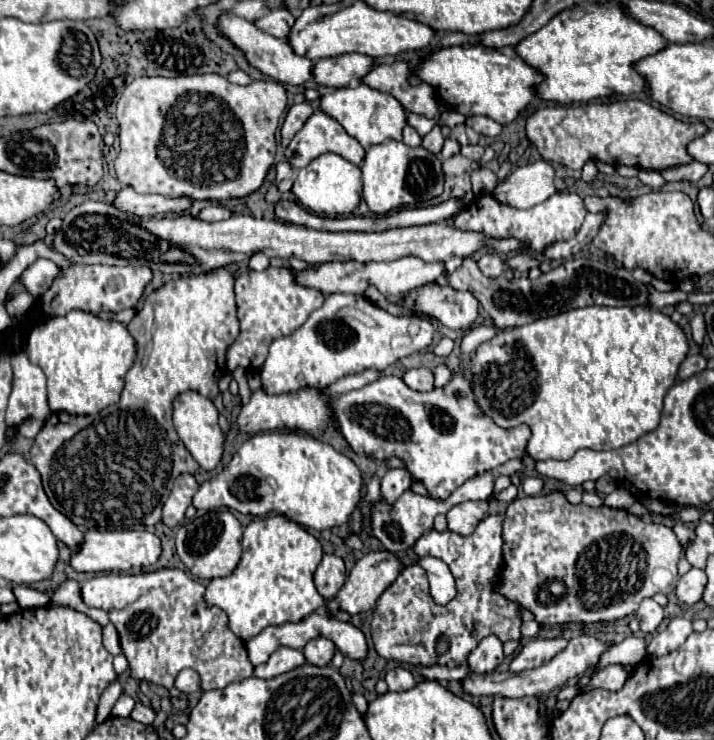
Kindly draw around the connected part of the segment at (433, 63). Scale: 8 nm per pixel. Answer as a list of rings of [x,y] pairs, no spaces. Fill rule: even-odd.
[[[477,44],[471,48],[453,46],[431,52],[419,66],[417,76],[411,78],[411,84],[419,82],[429,82],[437,98],[445,100],[463,116],[487,116],[499,124],[509,124],[537,96],[537,86],[543,82],[543,74],[523,62],[513,46],[487,48]]]

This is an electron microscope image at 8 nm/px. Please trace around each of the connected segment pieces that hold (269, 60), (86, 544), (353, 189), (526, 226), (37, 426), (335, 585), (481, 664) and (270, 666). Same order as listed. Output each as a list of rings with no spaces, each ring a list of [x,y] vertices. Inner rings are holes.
[[[225,14],[219,18],[219,26],[221,26],[221,32],[235,44],[239,46],[249,64],[259,68],[263,74],[275,78],[277,82],[281,84],[295,84],[295,86],[301,86],[309,80],[313,80],[313,68],[315,68],[315,62],[313,60],[307,60],[307,56],[295,56],[295,52],[291,52],[291,44],[287,44],[287,40],[279,40],[259,28],[255,28],[253,22],[247,22],[235,14]]]
[[[145,528],[131,530],[87,530],[83,542],[71,552],[71,568],[75,572],[131,572],[155,564],[161,554],[161,544],[155,534]]]
[[[327,152],[315,158],[309,166],[301,168],[297,174],[297,180],[291,188],[291,192],[299,198],[299,202],[315,212],[329,218],[335,216],[349,216],[361,202],[363,196],[363,182],[361,182],[361,168],[357,164],[351,164],[339,154]]]
[[[557,192],[545,202],[529,208],[529,210],[519,210],[511,208],[493,198],[493,196],[479,196],[475,198],[463,212],[455,216],[453,226],[459,230],[475,230],[475,232],[485,232],[487,236],[493,238],[519,238],[527,242],[533,250],[543,250],[547,244],[557,242],[557,240],[569,240],[575,236],[575,232],[581,228],[583,218],[587,210],[583,204],[583,198],[573,194],[573,192]]]
[[[27,418],[21,426],[19,426],[19,434],[25,438],[35,438],[39,434],[39,430],[43,428],[43,420],[35,420],[35,418]]]
[[[325,554],[315,572],[315,586],[325,600],[333,600],[347,580],[347,570],[341,558]]]
[[[487,636],[479,642],[479,646],[469,654],[467,662],[471,672],[487,674],[493,672],[503,662],[503,642],[497,636]]]
[[[279,648],[279,650],[275,650],[271,654],[271,658],[265,664],[261,664],[261,666],[255,668],[255,676],[269,680],[269,678],[275,678],[279,674],[285,674],[289,670],[295,670],[295,668],[299,668],[303,664],[307,664],[307,660],[303,656],[303,650]]]

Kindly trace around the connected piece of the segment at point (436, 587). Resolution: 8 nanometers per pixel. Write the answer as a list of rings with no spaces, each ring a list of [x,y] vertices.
[[[421,558],[419,564],[425,568],[431,584],[431,596],[437,604],[447,604],[455,598],[455,578],[447,564],[439,558]]]

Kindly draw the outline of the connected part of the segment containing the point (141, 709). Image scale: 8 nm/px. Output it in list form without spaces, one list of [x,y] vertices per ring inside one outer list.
[[[137,702],[135,708],[133,708],[133,712],[131,712],[131,718],[135,722],[141,722],[141,724],[151,724],[155,720],[155,712],[153,712],[153,708],[143,706],[141,702]]]

